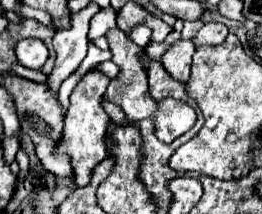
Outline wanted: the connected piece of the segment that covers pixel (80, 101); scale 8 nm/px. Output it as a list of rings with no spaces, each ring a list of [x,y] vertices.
[[[90,69],[90,73],[84,75],[84,79],[74,87],[72,95],[70,95],[70,111],[66,113],[66,125],[64,125],[64,137],[60,141],[58,151],[66,151],[72,157],[72,167],[74,167],[74,183],[78,187],[84,187],[90,183],[92,179],[92,171],[98,163],[102,163],[106,159],[106,127],[109,121],[109,116],[100,105],[100,99],[108,87],[110,79],[98,71],[98,69]]]

